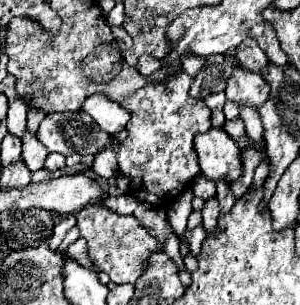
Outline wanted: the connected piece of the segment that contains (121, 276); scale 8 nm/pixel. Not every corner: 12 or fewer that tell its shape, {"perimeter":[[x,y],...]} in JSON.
{"perimeter":[[77,215],[93,265],[135,283],[163,245],[135,215]]}

